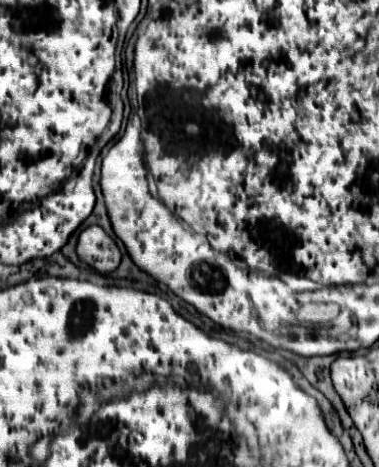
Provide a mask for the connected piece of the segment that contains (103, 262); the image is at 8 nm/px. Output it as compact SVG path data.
M91 225L81 231L77 241L77 255L83 263L101 275L115 271L121 261L121 253L115 241L99 225Z

